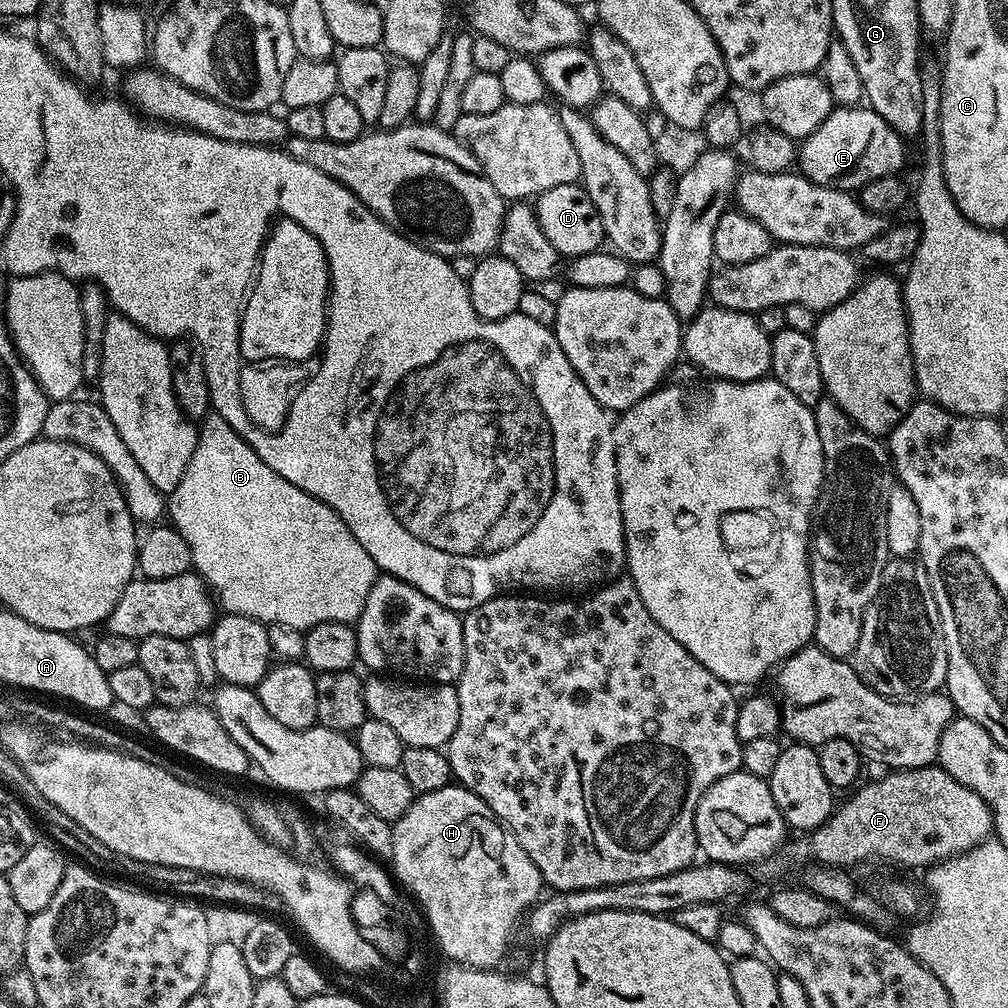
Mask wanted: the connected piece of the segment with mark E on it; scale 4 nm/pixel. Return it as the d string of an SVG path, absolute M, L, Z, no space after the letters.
M836 106L832 113L814 130L805 136L798 148L798 171L810 182L827 188L841 188L843 192L855 193L883 176L895 176L908 156L905 137L899 136L875 110L867 106Z

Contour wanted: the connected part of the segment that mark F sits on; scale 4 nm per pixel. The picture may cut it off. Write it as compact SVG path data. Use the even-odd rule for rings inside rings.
M901 768L883 774L869 784L861 783L823 826L801 835L801 840L789 839L779 850L759 861L761 878L772 880L786 875L791 868L800 870L811 864L849 866L875 856L893 860L904 868L927 870L993 835L990 806L974 790L950 778L944 768Z

